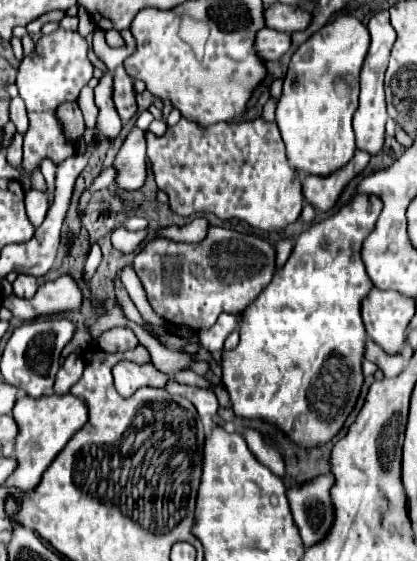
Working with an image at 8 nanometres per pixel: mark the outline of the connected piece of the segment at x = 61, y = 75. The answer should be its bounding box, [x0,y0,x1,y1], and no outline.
[18,28,94,188]

